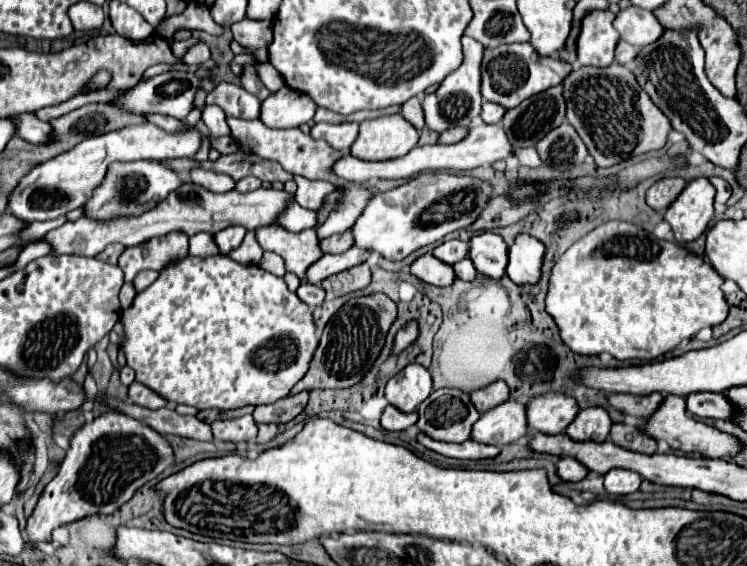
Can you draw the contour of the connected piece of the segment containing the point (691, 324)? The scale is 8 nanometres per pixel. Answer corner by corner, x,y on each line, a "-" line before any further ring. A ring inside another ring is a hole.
609,220
579,238
553,266
547,312
559,324
563,342
579,354
609,352
617,360
655,360
683,340
693,338
705,326
717,326
727,318
729,304
721,290
723,278
711,264
687,248
659,240
639,226
623,220

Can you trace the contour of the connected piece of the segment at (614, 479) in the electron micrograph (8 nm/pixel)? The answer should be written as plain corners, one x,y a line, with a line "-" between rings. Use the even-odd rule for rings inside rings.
613,468
605,474
605,490
609,494
631,494
639,490
639,484
641,484
641,476
631,470

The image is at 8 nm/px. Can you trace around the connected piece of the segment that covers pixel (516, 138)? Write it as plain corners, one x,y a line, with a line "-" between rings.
563,84
553,86
541,94
523,100
503,116
503,130
511,146
535,146
547,132
565,120

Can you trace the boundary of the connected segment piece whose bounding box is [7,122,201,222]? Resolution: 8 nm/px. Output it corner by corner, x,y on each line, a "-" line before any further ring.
143,122
139,126
127,126
103,136
91,136
79,142
77,146
73,146
71,150
33,166
11,190
7,212
23,222
53,220
57,216
67,214
69,210
83,206
83,200
91,196
91,188
95,188
99,180
103,180
103,172
107,170
107,164
117,160
121,162
169,160
169,158
195,156
199,146
201,146
201,136
195,132
195,128
189,128
187,132
179,132
179,136
171,136
149,122

